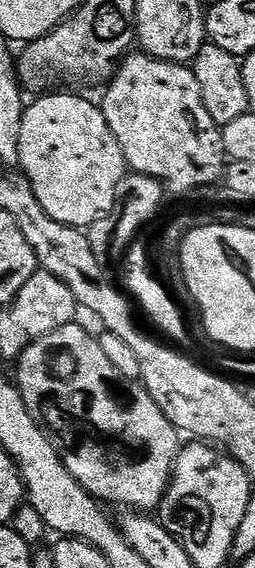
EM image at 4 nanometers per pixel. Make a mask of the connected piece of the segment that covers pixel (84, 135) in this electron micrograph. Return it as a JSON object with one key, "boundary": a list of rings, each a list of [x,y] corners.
{"boundary":[[[61,92],[46,93],[44,96],[38,97],[41,98],[38,102],[30,101],[26,105],[25,115],[23,116],[23,128],[19,128],[19,169],[25,175],[25,179],[31,184],[39,204],[43,204],[43,212],[47,212],[47,216],[51,216],[51,220],[59,220],[59,224],[67,224],[68,226],[88,228],[92,222],[102,218],[115,204],[117,189],[127,173],[125,157],[119,148],[119,140],[115,140],[111,128],[107,128],[107,120],[96,101],[88,102],[87,99],[80,98],[77,94],[57,93]]]}

